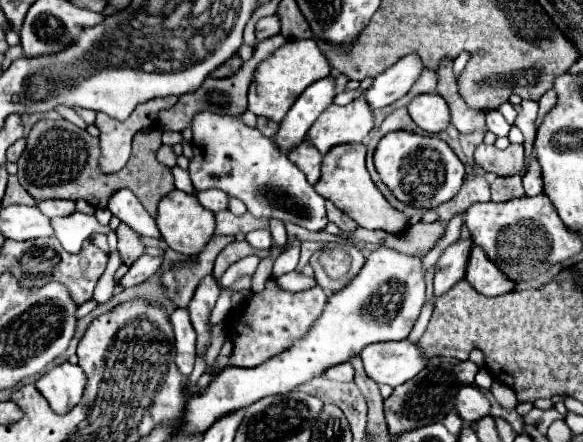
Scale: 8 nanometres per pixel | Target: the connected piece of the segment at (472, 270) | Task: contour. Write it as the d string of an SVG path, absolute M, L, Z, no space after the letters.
M474 245L470 251L470 259L466 265L466 277L464 277L480 295L496 297L512 291L514 281L508 281L502 271L496 269L496 265L486 259L486 253Z

